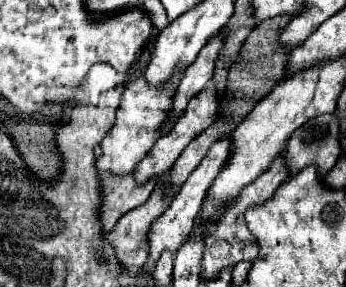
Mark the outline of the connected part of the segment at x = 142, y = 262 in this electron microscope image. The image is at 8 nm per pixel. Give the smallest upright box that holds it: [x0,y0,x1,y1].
[106,186,172,268]

